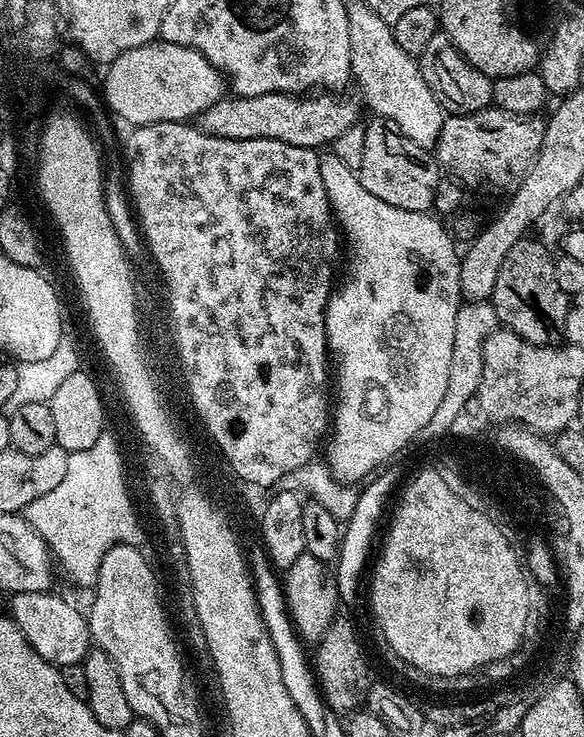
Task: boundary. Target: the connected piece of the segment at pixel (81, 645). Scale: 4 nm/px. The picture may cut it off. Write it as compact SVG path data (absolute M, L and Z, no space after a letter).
M55 591L18 592L11 597L10 618L22 630L28 643L43 660L57 666L83 661L90 651L88 618L68 600L55 596Z

